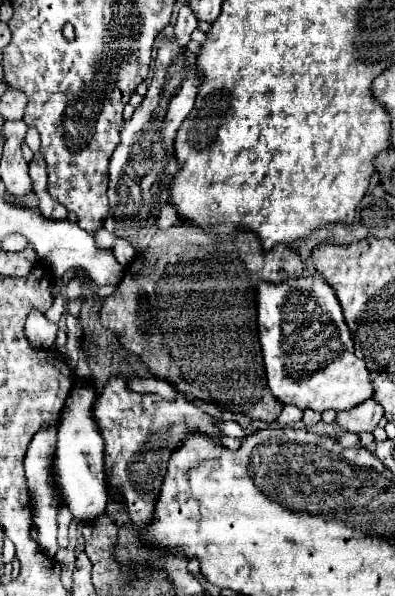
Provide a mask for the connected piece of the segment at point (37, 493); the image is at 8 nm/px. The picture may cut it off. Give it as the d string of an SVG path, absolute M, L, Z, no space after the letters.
M45 426L33 436L33 440L27 448L27 456L25 456L25 474L27 474L29 494L31 494L33 522L39 528L39 546L49 558L53 558L57 554L57 512L59 512L59 504L61 504L61 500L55 496L53 474L51 474L55 444L57 444L57 426Z

